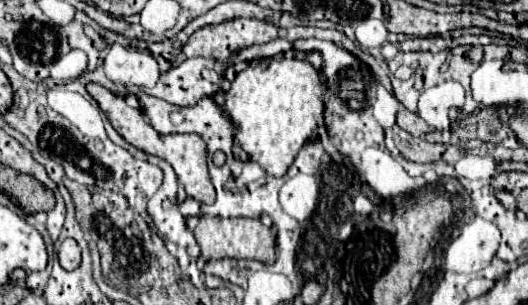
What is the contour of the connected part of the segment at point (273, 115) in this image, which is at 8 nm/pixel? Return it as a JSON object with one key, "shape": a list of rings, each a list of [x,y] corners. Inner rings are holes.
{"shape":[[[293,57],[269,59],[267,65],[259,63],[237,73],[225,95],[225,111],[235,127],[235,139],[251,161],[259,163],[269,175],[283,177],[299,149],[324,121],[323,89],[313,65]]]}

